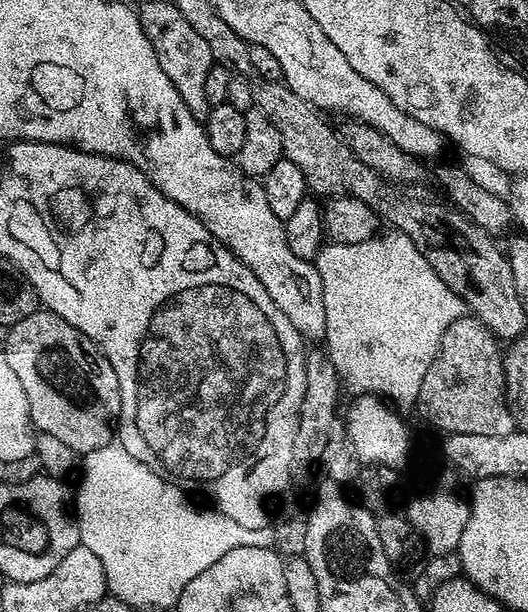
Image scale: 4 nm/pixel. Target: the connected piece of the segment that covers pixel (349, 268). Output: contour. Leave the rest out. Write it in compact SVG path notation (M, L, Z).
M394 231L391 232L391 234L391 237L382 237L383 235L375 236L373 240L360 243L359 245L340 245L335 247L330 243L323 244L318 250L316 264L318 274L322 280L322 286L324 287L326 337L328 341L331 341L331 343L350 360L351 367L354 368L356 372L362 373L364 380L370 381L371 387L374 388L371 390L377 391L383 398L389 399L391 402L399 401L399 403L394 403L402 406L412 403L415 404L415 402L418 401L420 387L424 383L424 375L428 375L428 367L434 362L434 356L438 353L438 348L444 339L444 335L454 323L463 317L467 312L467 307L460 299L460 295L456 295L456 291L452 291L448 288L444 283L444 279L440 279L440 275L436 275L436 271L432 271L428 259L424 259L422 250L417 249L403 233Z

